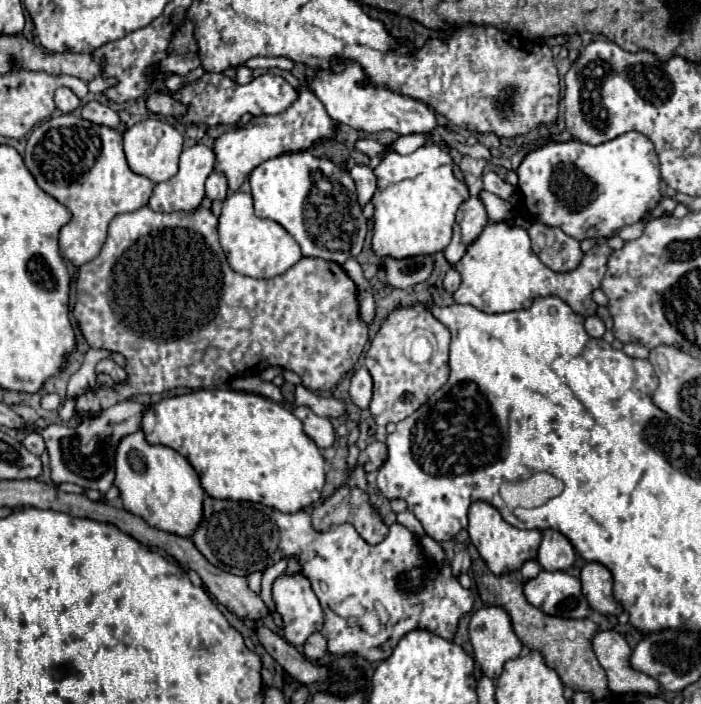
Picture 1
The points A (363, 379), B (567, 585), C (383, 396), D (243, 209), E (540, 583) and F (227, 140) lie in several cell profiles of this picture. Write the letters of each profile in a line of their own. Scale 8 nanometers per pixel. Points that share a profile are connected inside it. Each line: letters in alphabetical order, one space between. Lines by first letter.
A
B E
C
D
F

